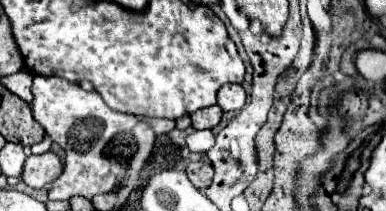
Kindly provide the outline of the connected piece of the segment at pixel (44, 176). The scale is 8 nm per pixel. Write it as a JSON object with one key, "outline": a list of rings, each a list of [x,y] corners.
{"outline":[[[44,152],[38,156],[28,156],[22,180],[32,188],[44,188],[50,186],[52,180],[56,180],[62,174],[62,160],[54,152]]]}

